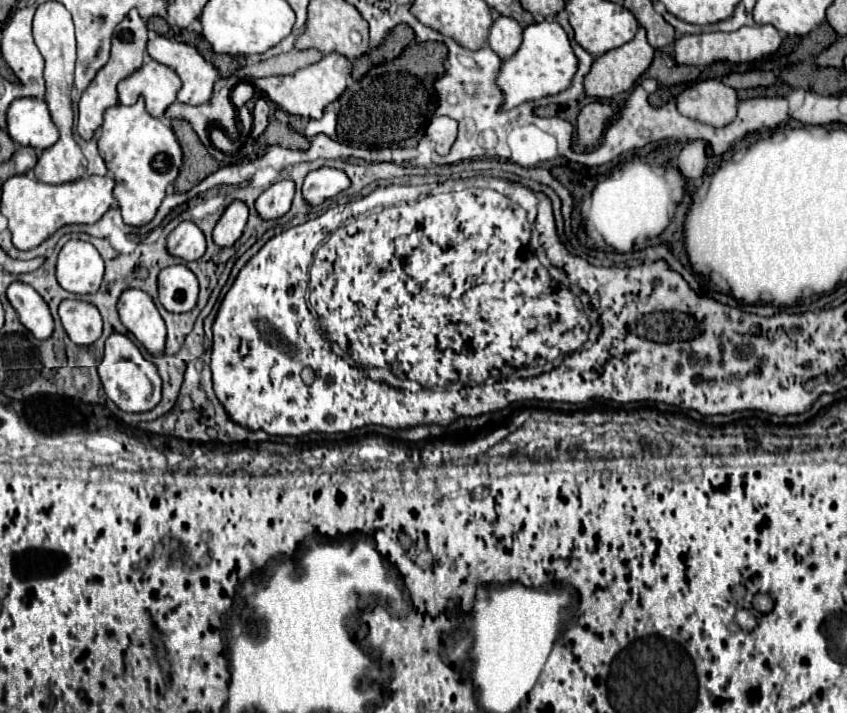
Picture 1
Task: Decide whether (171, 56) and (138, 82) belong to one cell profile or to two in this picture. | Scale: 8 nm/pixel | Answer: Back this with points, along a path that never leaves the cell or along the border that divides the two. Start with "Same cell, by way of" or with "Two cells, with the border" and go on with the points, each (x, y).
Two cells, with the border (147, 57), (167, 65), (167, 67), (170, 67), (179, 75), (182, 87), (177, 93), (177, 100)

